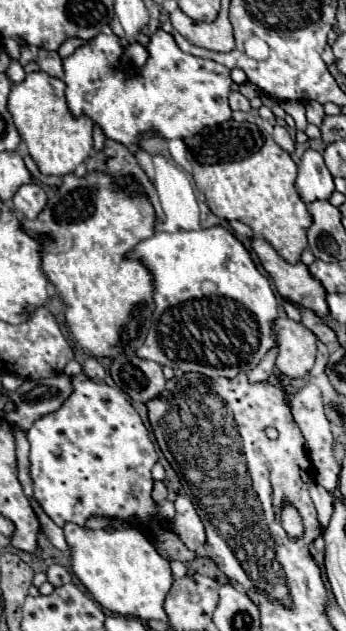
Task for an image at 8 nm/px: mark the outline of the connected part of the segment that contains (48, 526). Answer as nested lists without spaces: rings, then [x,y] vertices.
[[[32,499],[32,509],[36,511],[38,521],[40,521],[40,527],[42,527],[42,533],[48,537],[48,541],[50,541],[54,547],[58,547],[60,551],[68,551],[68,543],[66,543],[66,539],[64,539],[64,535],[62,535],[62,529],[42,511],[42,507],[38,505],[36,499]]]

